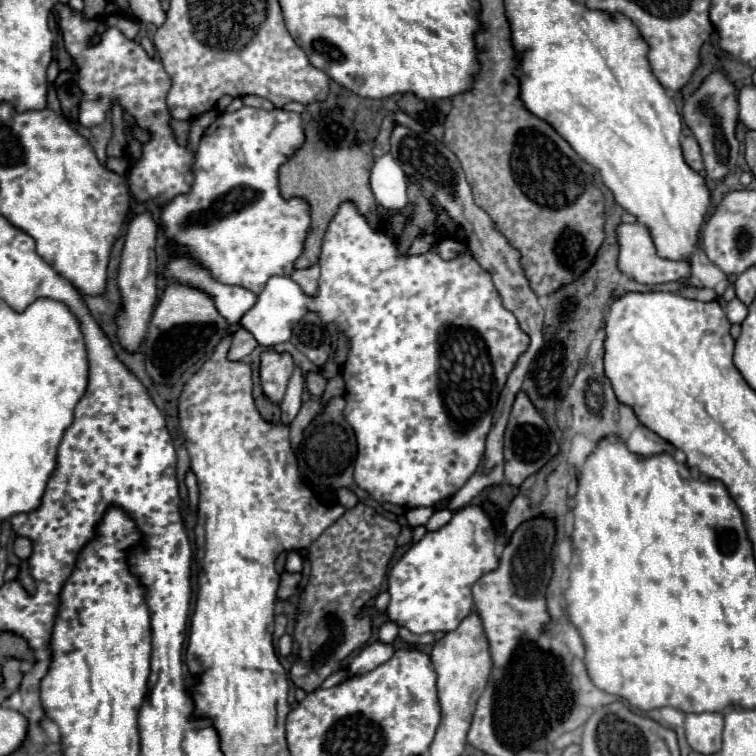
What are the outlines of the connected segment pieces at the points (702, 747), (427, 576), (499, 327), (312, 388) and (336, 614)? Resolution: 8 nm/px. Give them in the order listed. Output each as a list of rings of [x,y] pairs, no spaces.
[[[701,712],[685,714],[685,736],[689,746],[701,754],[715,754],[721,750],[723,714]]]
[[[465,506],[457,510],[447,526],[437,532],[427,532],[417,544],[403,554],[403,558],[389,572],[389,594],[391,602],[387,606],[387,616],[397,626],[405,626],[415,634],[425,632],[453,632],[459,622],[473,610],[473,584],[485,574],[495,570],[499,564],[495,556],[495,530],[491,520],[479,506]]]
[[[345,200],[339,204],[337,214],[329,222],[329,228],[323,236],[323,246],[319,256],[321,264],[321,278],[319,278],[319,292],[317,296],[307,296],[297,282],[293,282],[289,276],[271,276],[265,284],[263,292],[257,298],[257,304],[241,318],[241,326],[249,330],[261,346],[275,346],[279,342],[287,342],[293,334],[293,328],[299,324],[299,320],[307,312],[315,312],[323,324],[335,324],[341,334],[347,336],[349,342],[349,354],[347,362],[343,366],[343,380],[345,380],[345,410],[343,416],[351,424],[357,441],[357,456],[355,457],[355,482],[359,488],[367,490],[377,502],[391,502],[403,508],[419,508],[419,506],[433,506],[435,502],[449,500],[457,494],[457,490],[473,476],[473,472],[479,466],[479,460],[485,452],[485,438],[491,428],[493,412],[499,400],[499,392],[505,388],[505,380],[509,372],[515,368],[519,356],[529,348],[529,336],[521,332],[521,326],[517,324],[517,318],[501,304],[501,296],[493,286],[493,280],[489,272],[485,272],[477,260],[467,252],[459,252],[453,260],[443,260],[439,252],[429,250],[425,254],[399,254],[397,244],[387,236],[385,230],[373,228],[357,210],[357,206],[351,200]]]
[[[315,372],[307,374],[307,388],[309,388],[309,392],[311,392],[313,396],[321,398],[323,392],[325,392],[325,380],[323,380],[323,376],[319,376],[319,374],[315,374]]]
[[[357,504],[355,508],[347,510],[333,526],[329,526],[309,548],[309,562],[311,562],[311,578],[301,594],[301,606],[295,622],[295,644],[299,660],[291,666],[291,680],[297,688],[305,692],[313,692],[319,684],[331,674],[341,668],[341,662],[353,652],[363,648],[371,638],[371,620],[357,618],[357,612],[365,606],[367,600],[381,592],[381,584],[385,580],[389,562],[397,548],[395,540],[399,536],[399,524],[379,516],[373,508]]]

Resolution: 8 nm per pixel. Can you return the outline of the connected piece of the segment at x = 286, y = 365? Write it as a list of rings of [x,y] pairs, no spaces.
[[[263,352],[261,354],[261,388],[275,404],[281,404],[285,396],[293,366],[295,366],[293,358],[287,352],[283,354]]]

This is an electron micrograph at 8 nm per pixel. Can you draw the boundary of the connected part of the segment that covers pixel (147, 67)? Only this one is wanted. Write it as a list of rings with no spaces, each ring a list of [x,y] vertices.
[[[57,4],[55,8],[61,16],[65,46],[77,62],[77,74],[71,76],[69,72],[61,72],[57,78],[57,84],[63,84],[75,78],[75,82],[83,90],[83,100],[79,110],[81,124],[87,128],[101,124],[111,104],[119,102],[123,110],[127,110],[141,128],[151,132],[151,140],[143,146],[143,156],[131,166],[129,188],[135,194],[135,198],[139,202],[153,200],[157,206],[163,206],[177,194],[189,192],[193,184],[191,166],[193,166],[195,154],[179,146],[169,128],[171,114],[167,110],[165,98],[171,88],[171,78],[167,76],[163,64],[149,58],[137,42],[125,38],[117,28],[109,28],[107,32],[101,34],[99,44],[89,46],[89,38],[97,28],[97,20],[83,20],[81,12],[73,12],[69,10],[69,6],[63,6],[63,4]]]

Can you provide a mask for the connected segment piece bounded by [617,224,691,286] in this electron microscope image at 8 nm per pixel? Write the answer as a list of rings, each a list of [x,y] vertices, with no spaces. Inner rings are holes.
[[[621,224],[617,228],[617,240],[619,240],[619,270],[633,276],[641,284],[661,284],[661,282],[673,282],[683,276],[689,276],[691,272],[691,262],[689,260],[665,260],[657,256],[653,238],[649,228],[643,224]]]

